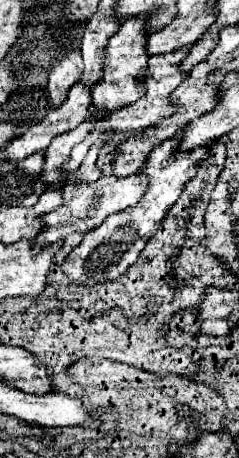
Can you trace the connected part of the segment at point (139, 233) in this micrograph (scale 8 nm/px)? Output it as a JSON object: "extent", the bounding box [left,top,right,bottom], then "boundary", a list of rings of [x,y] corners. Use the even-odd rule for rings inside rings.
{"extent":[63,131,209,285],"boundary":[[[179,131],[179,135],[175,135],[175,139],[163,141],[149,155],[145,167],[141,169],[141,173],[149,181],[149,189],[141,197],[141,201],[133,207],[127,207],[125,211],[119,211],[117,215],[109,215],[107,221],[103,221],[97,229],[89,231],[87,237],[83,239],[83,243],[67,255],[67,259],[63,263],[63,271],[71,281],[81,281],[85,285],[91,285],[101,279],[115,279],[115,277],[123,275],[131,263],[137,261],[141,249],[153,237],[157,223],[165,219],[167,211],[179,199],[185,183],[195,177],[197,165],[209,155],[209,145],[195,147],[193,151],[187,151],[187,153],[179,151],[181,139],[183,139],[183,131]]]}

